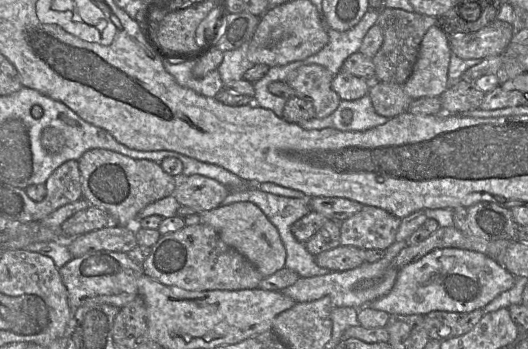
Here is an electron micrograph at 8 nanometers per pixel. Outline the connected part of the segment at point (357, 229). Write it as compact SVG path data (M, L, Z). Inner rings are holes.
M364 206L361 211L340 223L340 245L385 251L396 242L400 223L400 218L384 209Z

